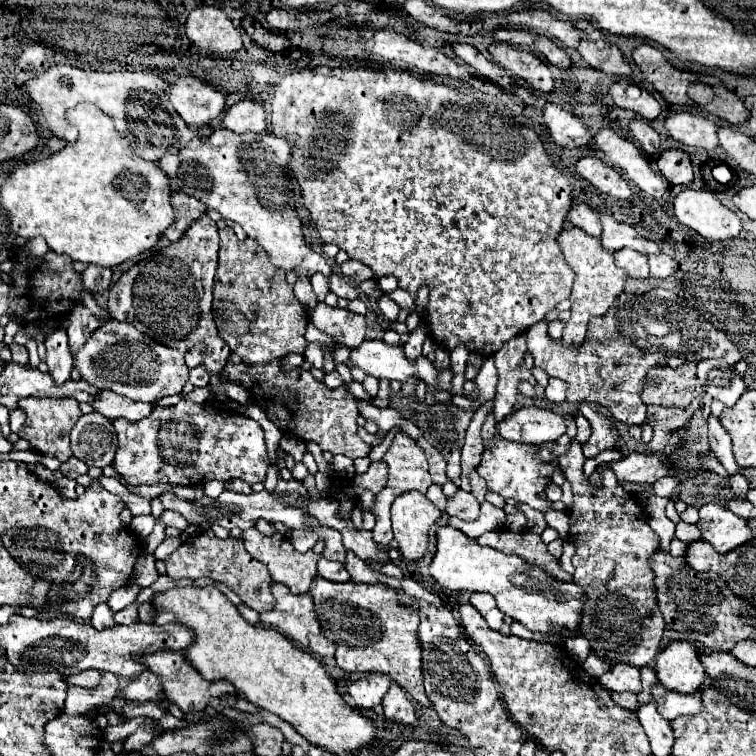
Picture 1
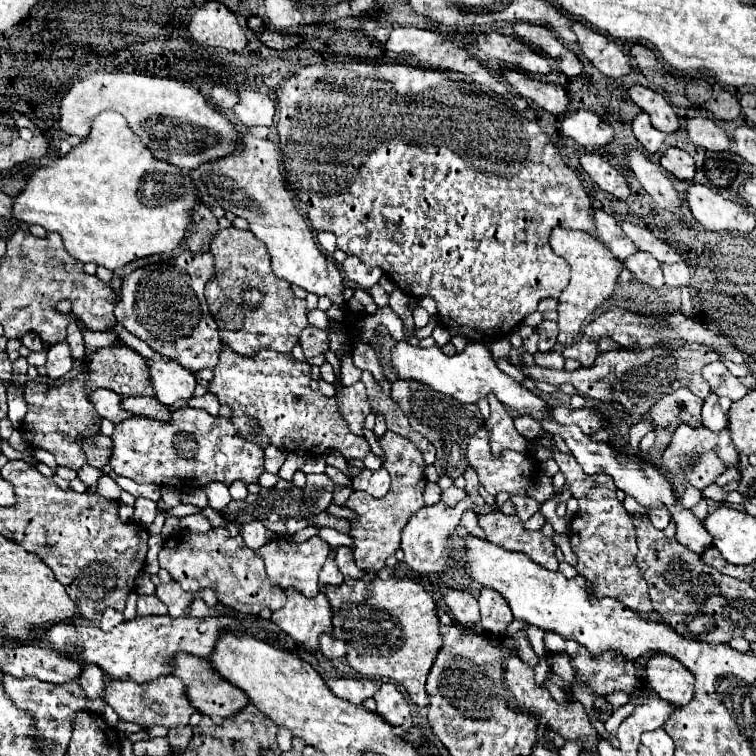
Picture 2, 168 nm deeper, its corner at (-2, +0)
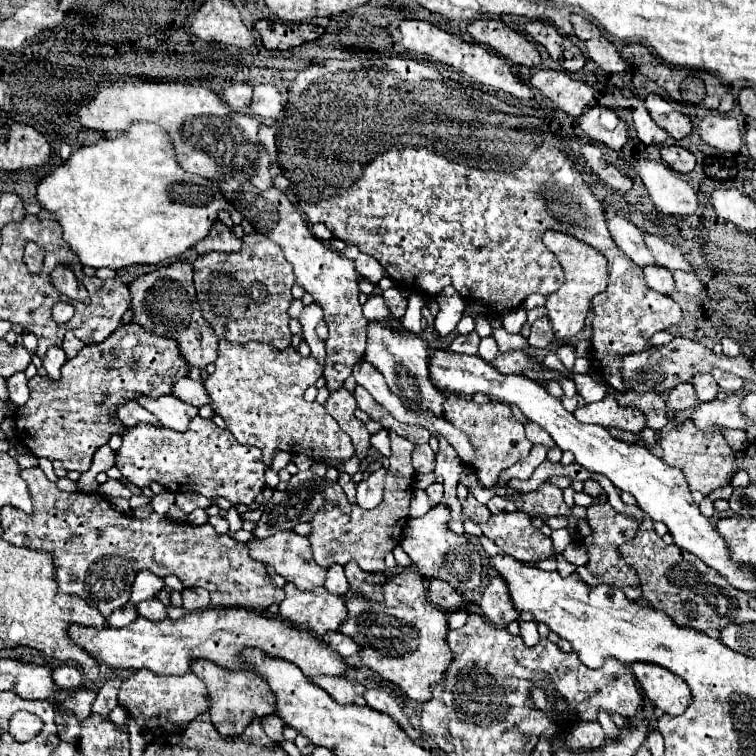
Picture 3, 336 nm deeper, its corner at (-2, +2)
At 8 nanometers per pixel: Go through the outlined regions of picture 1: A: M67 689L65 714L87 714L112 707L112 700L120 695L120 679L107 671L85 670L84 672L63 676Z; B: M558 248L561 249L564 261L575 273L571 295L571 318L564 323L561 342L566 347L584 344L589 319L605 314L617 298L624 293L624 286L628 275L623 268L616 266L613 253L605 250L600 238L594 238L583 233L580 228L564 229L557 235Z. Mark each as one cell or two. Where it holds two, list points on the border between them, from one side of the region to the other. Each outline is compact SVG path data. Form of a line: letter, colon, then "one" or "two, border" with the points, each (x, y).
A: two, border (101, 671), (99, 680), (93, 687), (69, 685)
B: one

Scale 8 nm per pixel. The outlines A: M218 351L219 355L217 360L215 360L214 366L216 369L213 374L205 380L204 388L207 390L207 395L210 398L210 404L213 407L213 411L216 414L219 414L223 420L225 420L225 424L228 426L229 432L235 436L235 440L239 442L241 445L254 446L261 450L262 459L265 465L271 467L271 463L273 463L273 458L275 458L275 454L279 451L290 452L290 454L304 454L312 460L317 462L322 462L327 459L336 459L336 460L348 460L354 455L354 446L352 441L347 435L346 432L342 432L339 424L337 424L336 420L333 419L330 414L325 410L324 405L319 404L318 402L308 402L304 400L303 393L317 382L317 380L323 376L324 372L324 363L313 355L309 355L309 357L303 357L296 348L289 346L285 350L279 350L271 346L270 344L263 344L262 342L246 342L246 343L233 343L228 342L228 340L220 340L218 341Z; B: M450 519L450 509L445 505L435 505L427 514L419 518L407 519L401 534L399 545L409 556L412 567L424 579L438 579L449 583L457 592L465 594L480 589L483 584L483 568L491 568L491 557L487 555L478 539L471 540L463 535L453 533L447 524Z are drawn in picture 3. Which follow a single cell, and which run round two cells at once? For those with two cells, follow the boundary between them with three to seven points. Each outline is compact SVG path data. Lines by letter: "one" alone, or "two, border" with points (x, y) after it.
A: one
B: one

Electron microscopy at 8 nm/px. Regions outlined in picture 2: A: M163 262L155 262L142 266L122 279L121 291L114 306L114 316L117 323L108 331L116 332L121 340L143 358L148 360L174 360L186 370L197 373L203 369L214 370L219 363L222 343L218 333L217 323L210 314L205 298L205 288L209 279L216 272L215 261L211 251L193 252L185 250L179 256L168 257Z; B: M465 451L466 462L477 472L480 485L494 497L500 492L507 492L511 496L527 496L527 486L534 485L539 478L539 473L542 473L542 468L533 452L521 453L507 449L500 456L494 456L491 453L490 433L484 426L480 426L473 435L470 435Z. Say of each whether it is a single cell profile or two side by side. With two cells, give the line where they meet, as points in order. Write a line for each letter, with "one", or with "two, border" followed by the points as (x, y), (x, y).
A: two, border (117, 322), (120, 322), (133, 335), (139, 337), (153, 349), (172, 359)
B: one

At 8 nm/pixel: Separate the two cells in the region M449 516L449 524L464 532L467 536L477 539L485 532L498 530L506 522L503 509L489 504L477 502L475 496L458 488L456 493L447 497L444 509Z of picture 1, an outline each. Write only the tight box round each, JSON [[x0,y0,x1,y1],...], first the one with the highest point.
[[444,488,480,522],[448,501,505,539]]

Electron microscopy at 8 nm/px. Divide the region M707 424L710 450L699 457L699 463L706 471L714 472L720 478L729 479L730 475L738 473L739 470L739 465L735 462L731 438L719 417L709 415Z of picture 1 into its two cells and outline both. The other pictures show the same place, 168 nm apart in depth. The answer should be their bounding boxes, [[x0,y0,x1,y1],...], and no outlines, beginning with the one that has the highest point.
[[707,415,739,475],[699,450,730,478]]

